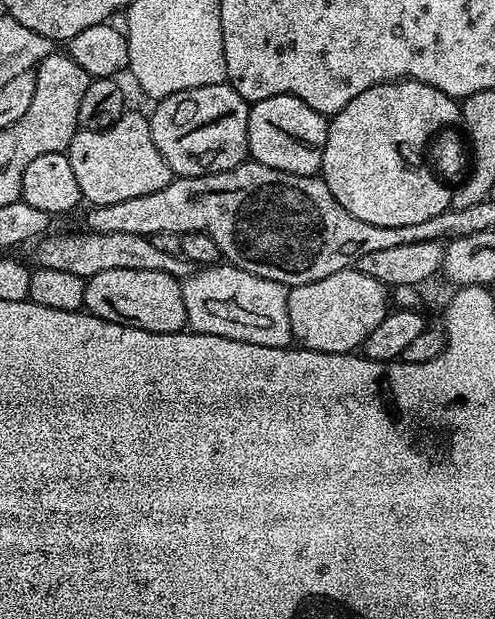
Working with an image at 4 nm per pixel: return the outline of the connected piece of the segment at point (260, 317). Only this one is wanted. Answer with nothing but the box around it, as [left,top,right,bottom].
[182,263,291,349]

